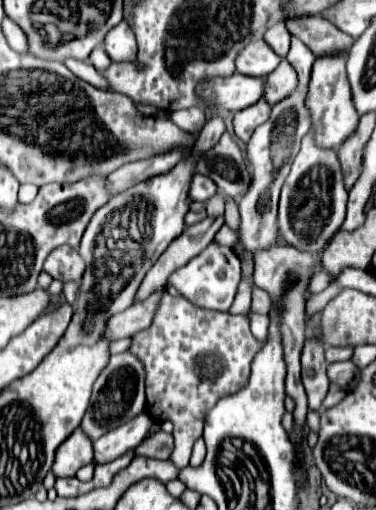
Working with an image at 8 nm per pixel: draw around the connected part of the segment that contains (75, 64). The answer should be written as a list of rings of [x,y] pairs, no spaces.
[[[67,59],[65,65],[69,67],[69,71],[73,75],[77,75],[79,79],[85,79],[89,85],[97,87],[97,89],[103,89],[103,91],[113,91],[109,87],[109,83],[105,83],[105,79],[101,79],[101,73],[89,63],[89,61],[77,61],[77,59]]]

